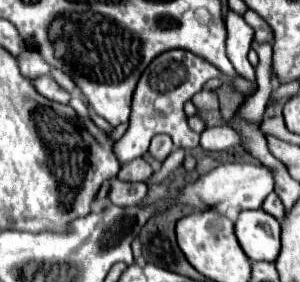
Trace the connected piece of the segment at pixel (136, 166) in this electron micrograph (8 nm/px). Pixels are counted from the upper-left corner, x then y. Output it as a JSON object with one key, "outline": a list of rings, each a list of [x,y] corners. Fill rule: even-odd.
{"outline":[[[136,158],[128,164],[124,164],[118,172],[118,178],[124,182],[146,182],[152,176],[152,166],[148,162],[144,162],[142,158]]]}

